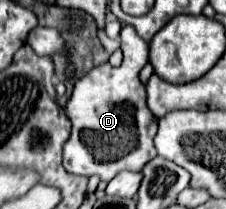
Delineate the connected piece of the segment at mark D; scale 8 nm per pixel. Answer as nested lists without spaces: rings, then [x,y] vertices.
[[[132,26],[122,28],[120,40],[124,54],[122,66],[112,68],[110,64],[102,64],[92,68],[76,80],[72,98],[64,106],[72,120],[72,136],[64,144],[64,168],[86,178],[96,174],[104,182],[110,182],[122,170],[140,172],[156,156],[154,136],[158,120],[146,106],[146,90],[138,78],[148,62],[148,44],[138,38]]]

